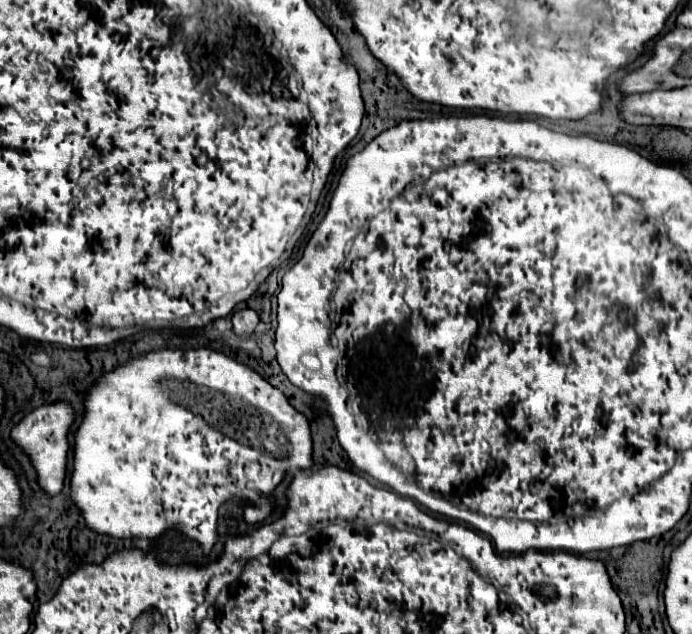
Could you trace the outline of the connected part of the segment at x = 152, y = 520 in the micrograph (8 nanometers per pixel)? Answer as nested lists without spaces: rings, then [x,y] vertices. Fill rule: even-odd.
[[[197,349],[197,351],[157,351],[157,353],[147,353],[143,357],[133,359],[131,363],[103,375],[91,389],[85,401],[85,419],[81,427],[75,433],[75,461],[73,461],[73,475],[71,475],[71,495],[77,507],[81,509],[87,527],[91,527],[97,533],[107,533],[111,537],[159,537],[167,529],[177,529],[183,533],[187,539],[197,541],[203,545],[205,553],[213,547],[217,541],[217,520],[219,505],[227,499],[239,499],[245,491],[255,491],[262,495],[261,503],[249,504],[244,507],[241,520],[248,525],[261,524],[271,513],[275,501],[269,497],[271,491],[281,483],[283,475],[291,467],[301,467],[309,469],[311,467],[311,431],[309,431],[309,421],[293,409],[293,405],[287,401],[283,391],[267,383],[261,375],[251,371],[249,367],[233,361],[231,357],[209,351],[209,349]]]

